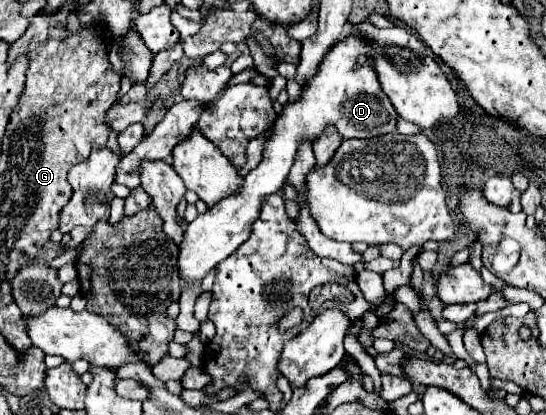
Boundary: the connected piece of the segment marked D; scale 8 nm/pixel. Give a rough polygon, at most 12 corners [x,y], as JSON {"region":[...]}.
{"region":[[347,36],[285,104],[259,166],[235,196],[187,224],[187,288],[249,238],[261,198],[281,190],[303,138],[397,128],[371,62]]}

